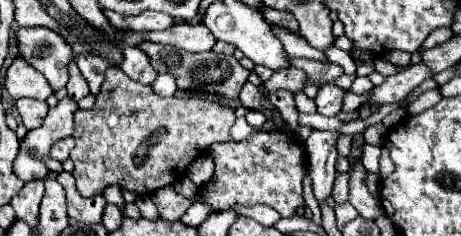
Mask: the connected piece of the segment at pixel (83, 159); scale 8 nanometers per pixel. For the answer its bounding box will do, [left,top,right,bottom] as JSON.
[71,68,235,198]

